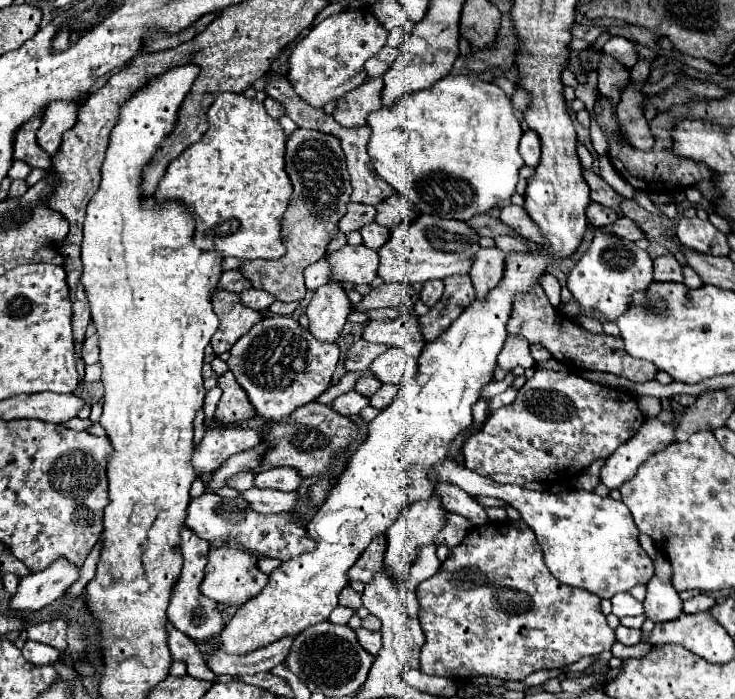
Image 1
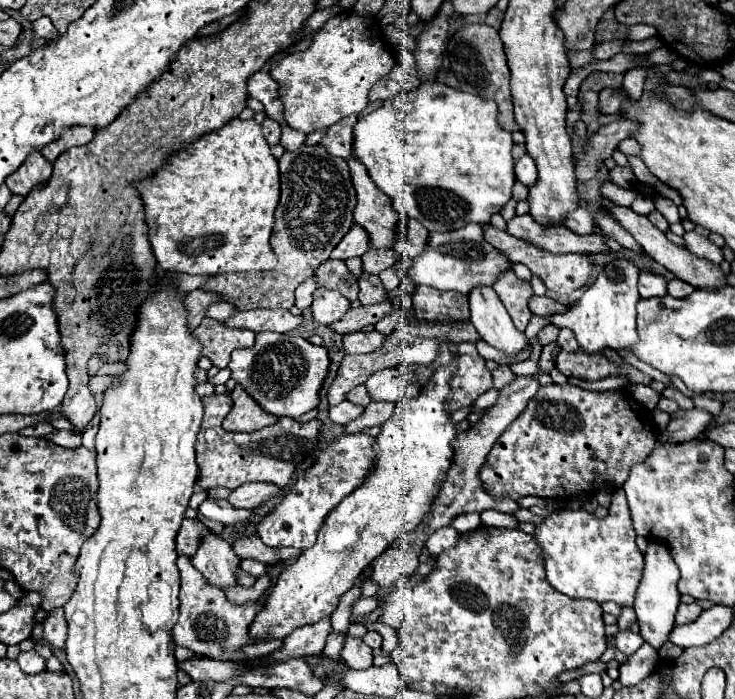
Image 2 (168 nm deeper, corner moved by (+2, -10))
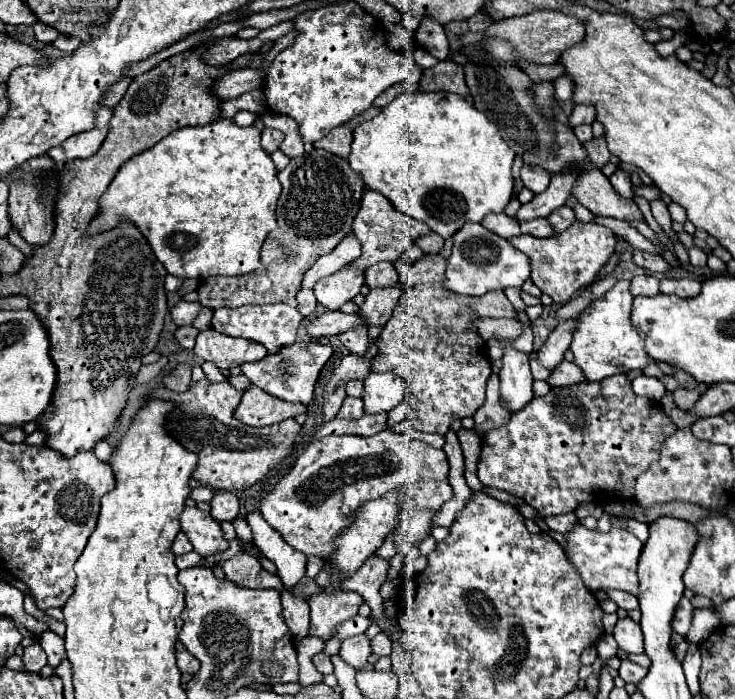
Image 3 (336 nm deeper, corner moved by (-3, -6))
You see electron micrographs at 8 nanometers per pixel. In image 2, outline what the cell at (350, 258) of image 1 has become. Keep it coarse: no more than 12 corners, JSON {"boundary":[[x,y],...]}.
{"boundary":[[363,271],[359,277],[361,305],[385,301],[379,277]]}

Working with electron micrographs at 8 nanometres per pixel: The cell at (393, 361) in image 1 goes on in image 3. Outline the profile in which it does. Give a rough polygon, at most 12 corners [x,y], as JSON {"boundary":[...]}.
{"boundary":[[394,373],[364,379],[364,411],[388,413],[406,393]]}

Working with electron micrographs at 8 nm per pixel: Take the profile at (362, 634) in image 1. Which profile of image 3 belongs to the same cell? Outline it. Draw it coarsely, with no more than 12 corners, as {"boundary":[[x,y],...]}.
{"boundary":[[366,635],[342,641],[340,657],[360,669],[372,649]]}

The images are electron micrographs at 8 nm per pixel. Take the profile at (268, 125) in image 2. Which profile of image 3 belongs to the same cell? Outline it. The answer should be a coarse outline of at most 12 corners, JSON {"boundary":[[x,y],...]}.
{"boundary":[[262,129],[262,149],[274,153],[284,135],[276,129]]}

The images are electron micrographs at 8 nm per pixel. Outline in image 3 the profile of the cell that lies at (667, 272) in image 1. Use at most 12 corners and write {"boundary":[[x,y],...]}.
{"boundary":[[652,275],[632,277],[632,295],[658,295],[658,279]]}

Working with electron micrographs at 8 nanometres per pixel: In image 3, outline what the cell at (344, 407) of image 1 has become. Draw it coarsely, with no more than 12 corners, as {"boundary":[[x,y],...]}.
{"boundary":[[346,397],[338,413],[340,419],[358,419],[364,415],[364,403]]}

